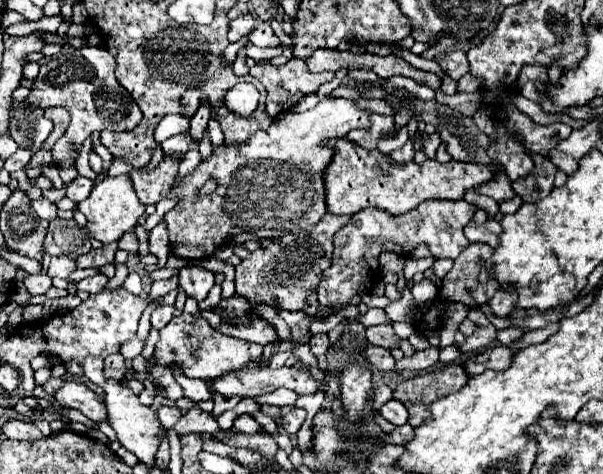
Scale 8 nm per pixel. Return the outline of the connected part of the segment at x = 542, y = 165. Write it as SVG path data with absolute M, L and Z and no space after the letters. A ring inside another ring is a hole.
M530 154L530 158L534 158L534 170L526 178L518 178L516 182L512 182L512 190L516 196L522 198L522 202L538 202L554 188L552 182L556 166L542 154Z

